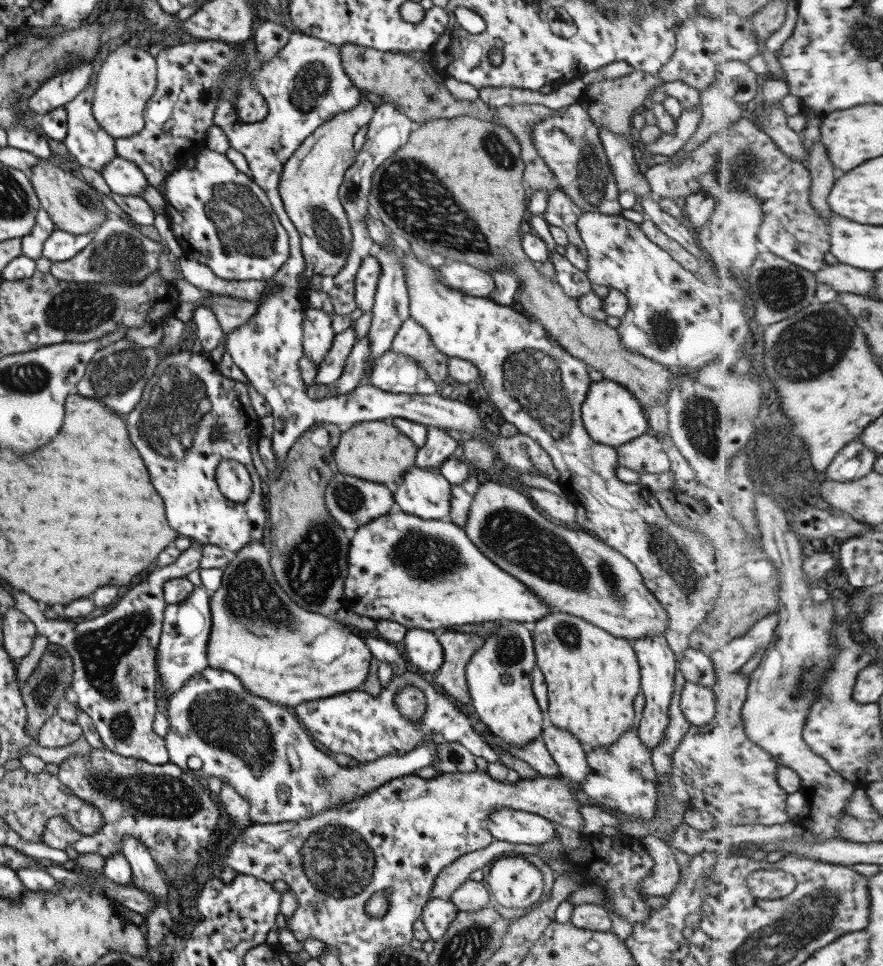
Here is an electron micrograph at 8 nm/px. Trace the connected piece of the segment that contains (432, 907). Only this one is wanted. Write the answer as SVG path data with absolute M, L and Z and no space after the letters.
M428 900L420 912L420 920L423 922L429 938L433 941L441 938L457 911L457 908L449 900Z

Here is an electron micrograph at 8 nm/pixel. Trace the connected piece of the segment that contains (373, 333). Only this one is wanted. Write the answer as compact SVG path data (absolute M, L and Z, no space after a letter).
M384 249L374 250L373 255L380 265L380 272L377 278L374 300L371 306L371 323L367 329L366 336L369 340L368 362L364 373L359 379L359 385L369 382L373 364L389 350L391 339L399 329L399 325L408 318L408 295L406 292L404 274L397 265L396 259L389 255Z

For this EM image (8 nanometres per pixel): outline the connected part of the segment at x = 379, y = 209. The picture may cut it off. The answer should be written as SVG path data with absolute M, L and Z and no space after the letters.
M459 115L439 118L414 126L403 146L383 160L371 173L371 190L367 195L369 211L386 226L389 232L403 237L409 244L421 246L435 254L449 256L452 261L469 264L472 268L489 274L490 271L510 269L515 273L519 304L533 321L539 323L548 336L570 356L581 360L588 368L597 370L603 379L615 381L633 393L645 413L655 401L667 402L667 393L675 379L674 372L635 352L627 350L619 340L617 331L605 321L598 321L581 313L576 298L562 292L555 279L544 278L537 267L521 249L519 228L526 213L525 190L521 184L521 148L504 126L493 122Z

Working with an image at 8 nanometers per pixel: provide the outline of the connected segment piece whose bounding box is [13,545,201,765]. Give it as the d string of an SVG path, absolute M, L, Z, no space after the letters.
M193 545L180 552L173 563L156 567L146 575L145 580L137 583L127 591L115 605L97 613L90 620L50 620L44 616L44 607L39 610L35 602L27 600L27 596L15 592L15 609L21 611L34 624L37 635L43 635L51 644L61 646L71 658L71 688L76 697L76 706L91 720L99 741L106 750L125 758L143 760L146 764L161 765L170 763L167 758L164 738L155 735L152 721L156 714L155 684L155 653L163 622L163 583L166 579L183 578L189 571L199 570L200 551Z

